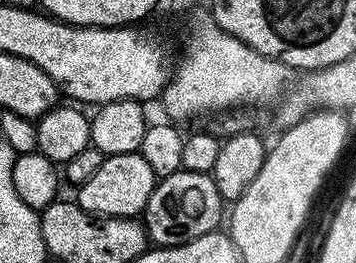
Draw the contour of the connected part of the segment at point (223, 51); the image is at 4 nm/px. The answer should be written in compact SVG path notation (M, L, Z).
M204 19L188 39L179 70L170 74L161 102L167 108L168 118L183 123L186 117L211 113L214 109L231 111L234 105L243 105L246 101L251 105L267 105L282 95L290 77L293 73L287 66L253 51L253 47L229 35L214 21Z

